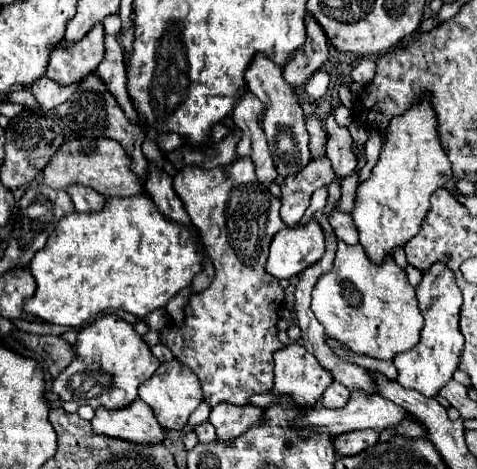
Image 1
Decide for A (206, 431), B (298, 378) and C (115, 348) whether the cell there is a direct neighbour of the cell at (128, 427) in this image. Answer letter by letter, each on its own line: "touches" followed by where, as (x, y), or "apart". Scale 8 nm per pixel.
A: apart
B: apart
C: touches (117, 409)

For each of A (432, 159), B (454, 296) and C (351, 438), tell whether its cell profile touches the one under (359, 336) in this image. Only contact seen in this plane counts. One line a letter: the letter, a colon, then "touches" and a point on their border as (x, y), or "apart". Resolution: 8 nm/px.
A: touches (369, 258)
B: touches (421, 328)
C: apart

